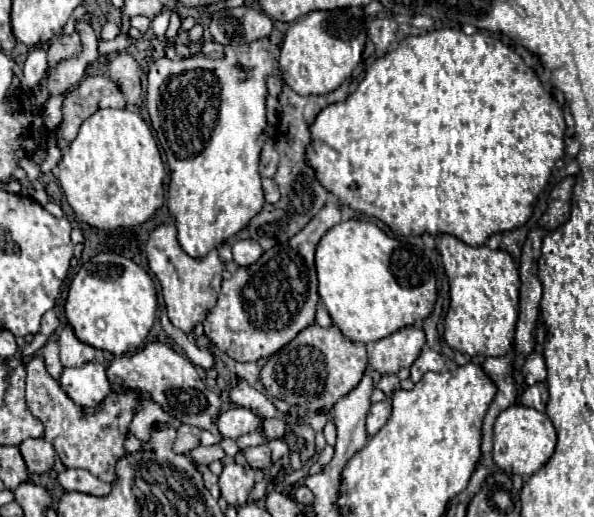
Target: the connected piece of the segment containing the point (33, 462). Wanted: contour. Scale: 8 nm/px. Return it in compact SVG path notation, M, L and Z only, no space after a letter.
M44 437L22 441L20 451L30 473L46 473L54 467L56 451Z

